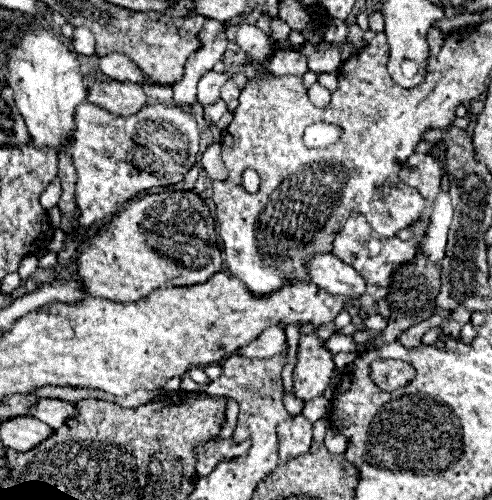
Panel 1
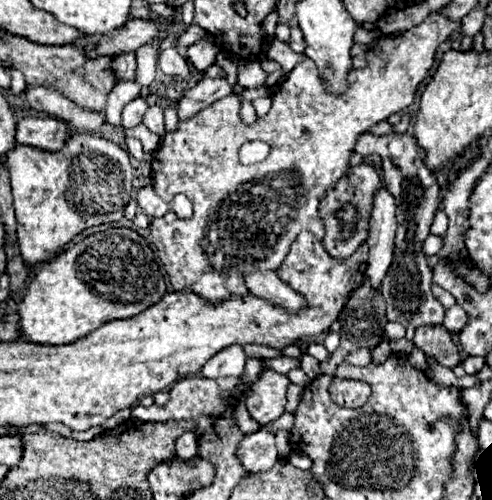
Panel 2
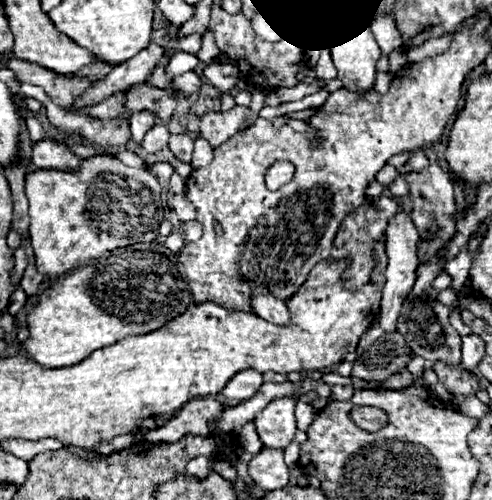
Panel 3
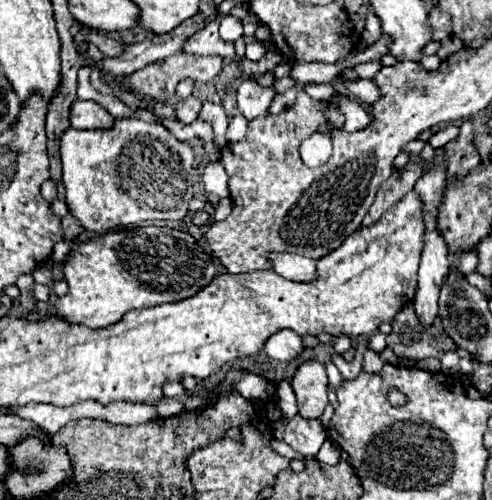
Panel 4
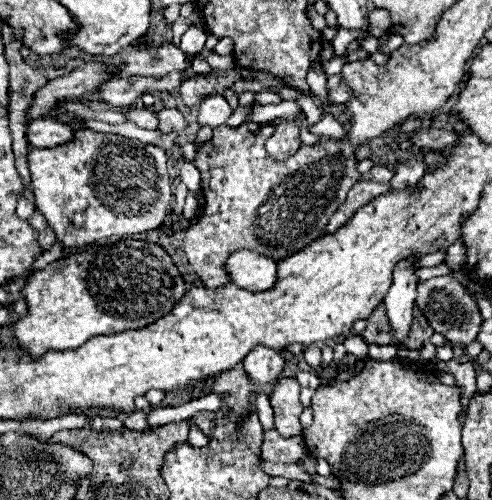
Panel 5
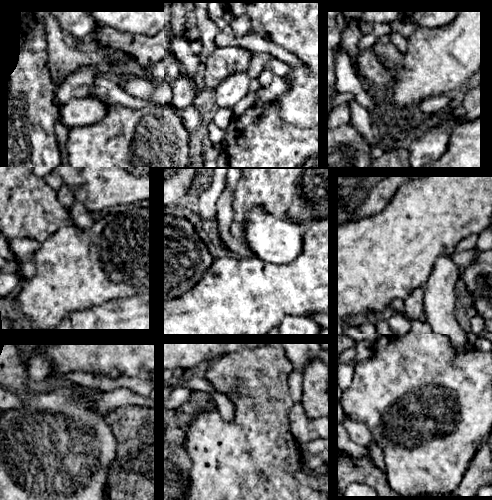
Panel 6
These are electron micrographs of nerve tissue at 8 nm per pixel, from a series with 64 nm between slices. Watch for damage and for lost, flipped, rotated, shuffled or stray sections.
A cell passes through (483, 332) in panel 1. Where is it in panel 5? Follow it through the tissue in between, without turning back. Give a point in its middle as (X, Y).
(463, 370)

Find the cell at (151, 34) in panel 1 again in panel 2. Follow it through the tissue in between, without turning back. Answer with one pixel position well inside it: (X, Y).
(66, 69)

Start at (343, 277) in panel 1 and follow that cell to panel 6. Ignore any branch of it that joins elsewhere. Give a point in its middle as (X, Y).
(275, 240)

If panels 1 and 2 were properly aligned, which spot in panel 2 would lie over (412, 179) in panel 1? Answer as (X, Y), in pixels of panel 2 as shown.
(355, 191)

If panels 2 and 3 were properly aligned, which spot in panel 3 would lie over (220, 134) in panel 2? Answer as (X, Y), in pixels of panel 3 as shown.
(250, 158)

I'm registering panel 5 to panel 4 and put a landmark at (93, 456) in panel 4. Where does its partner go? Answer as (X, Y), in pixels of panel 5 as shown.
(78, 467)

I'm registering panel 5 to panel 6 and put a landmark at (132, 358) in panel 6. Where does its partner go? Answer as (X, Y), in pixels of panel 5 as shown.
(111, 379)

